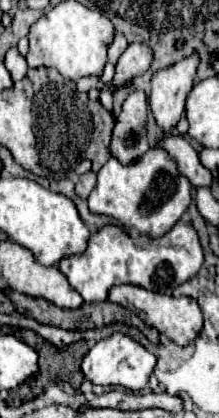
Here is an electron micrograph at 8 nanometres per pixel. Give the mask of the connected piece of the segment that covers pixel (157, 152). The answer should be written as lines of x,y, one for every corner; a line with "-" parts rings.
151,147
135,163
109,159
99,171
99,183
89,195
89,209
117,219
121,225
135,229
141,235
165,235
187,211
191,203
191,183
179,173
175,159
161,147

